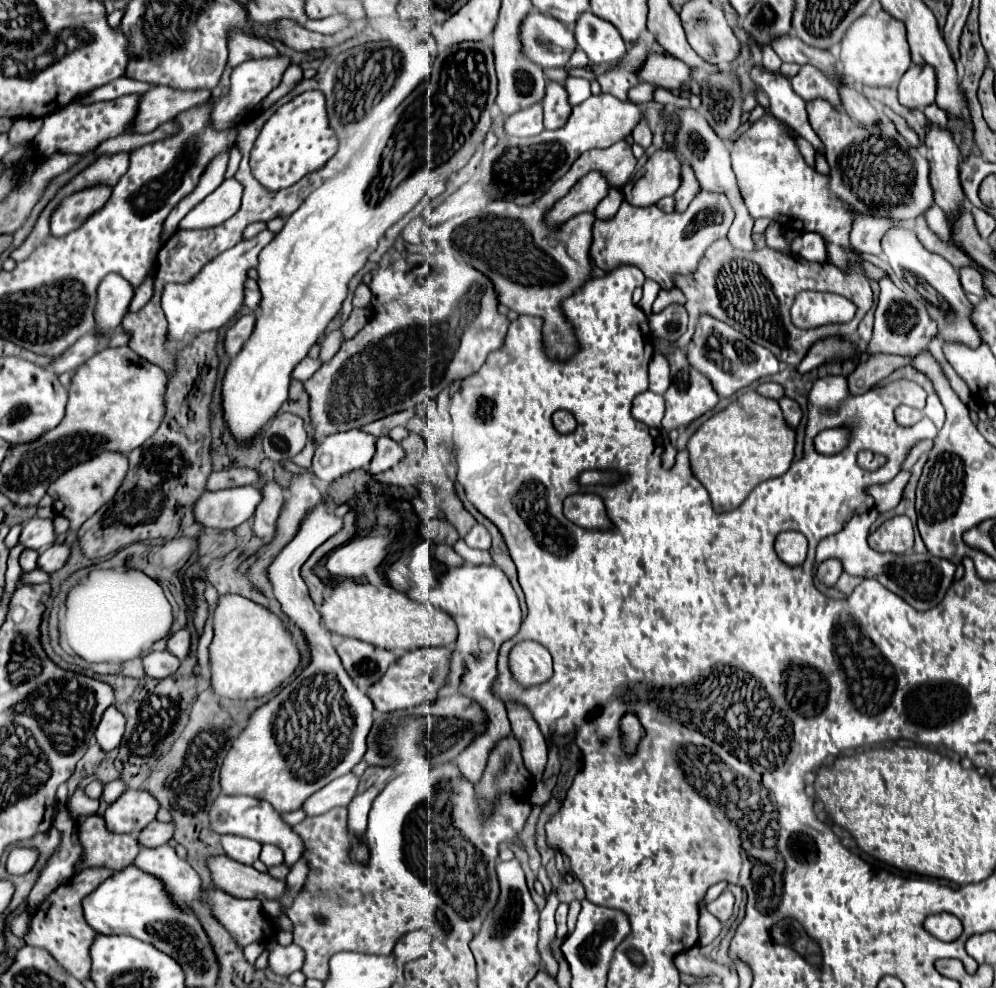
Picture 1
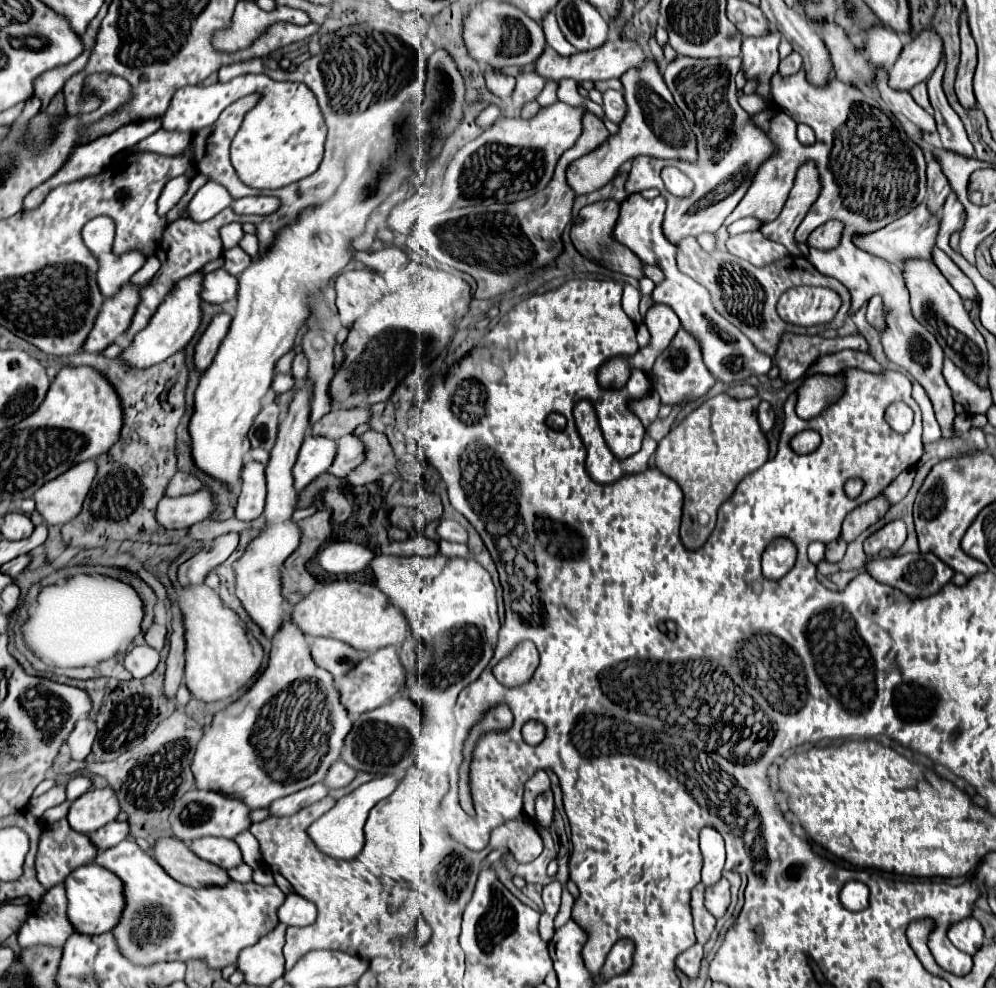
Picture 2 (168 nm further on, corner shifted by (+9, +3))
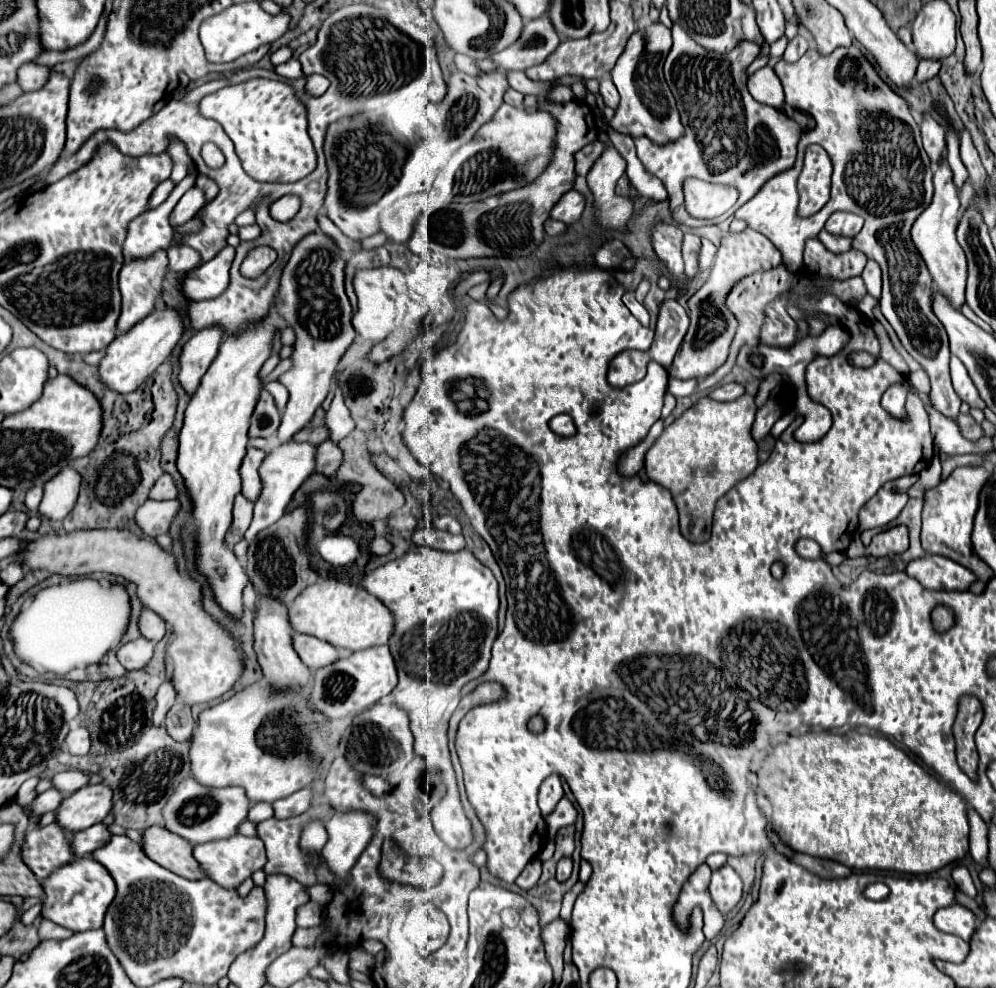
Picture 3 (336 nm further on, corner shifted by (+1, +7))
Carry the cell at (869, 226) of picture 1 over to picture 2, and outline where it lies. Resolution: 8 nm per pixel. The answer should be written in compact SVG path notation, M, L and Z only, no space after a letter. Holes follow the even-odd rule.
M921 203L919 207L915 207L911 213L907 213L905 217L889 223L887 227L873 231L873 233L863 233L863 235L855 235L853 243L859 249L865 249L871 255L883 257L887 261L905 261L911 257L923 257L923 259L931 259L931 249L935 245L935 237L939 231L939 217L931 215L925 207L925 203Z

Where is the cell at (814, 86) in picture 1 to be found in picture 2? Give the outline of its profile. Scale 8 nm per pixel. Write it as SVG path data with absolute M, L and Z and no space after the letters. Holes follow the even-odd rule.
M791 53L787 59L781 61L779 65L779 75L783 77L789 77L789 75L795 75L803 69L803 59L799 57L799 53Z

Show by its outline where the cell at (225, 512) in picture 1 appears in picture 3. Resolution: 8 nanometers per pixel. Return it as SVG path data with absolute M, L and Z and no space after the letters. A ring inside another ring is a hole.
M145 501L135 511L135 523L147 537L157 537L169 531L173 517L179 511L179 501Z

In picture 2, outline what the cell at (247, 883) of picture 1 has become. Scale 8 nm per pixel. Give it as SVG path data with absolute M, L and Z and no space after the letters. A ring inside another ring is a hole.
M163 839L155 845L155 859L171 877L177 881L191 885L191 887L211 887L211 885L227 885L231 881L229 873L225 869L219 869L217 865L211 865L209 861L203 861L197 857L189 845L185 845L179 839Z

